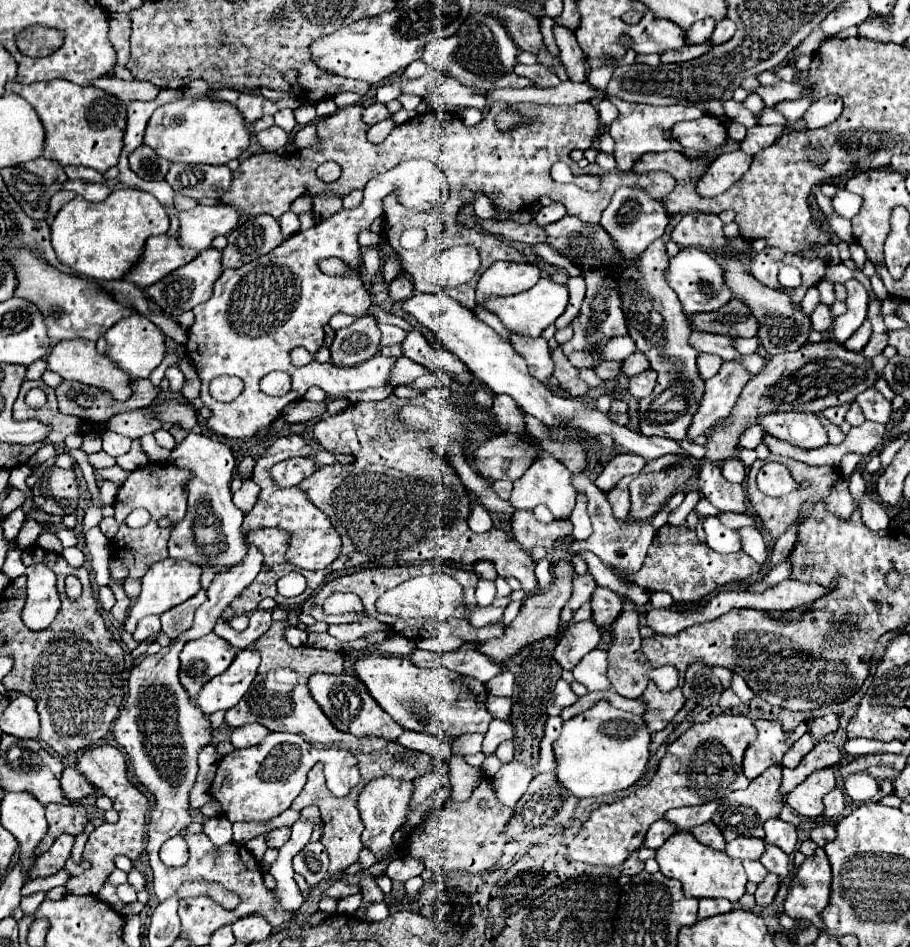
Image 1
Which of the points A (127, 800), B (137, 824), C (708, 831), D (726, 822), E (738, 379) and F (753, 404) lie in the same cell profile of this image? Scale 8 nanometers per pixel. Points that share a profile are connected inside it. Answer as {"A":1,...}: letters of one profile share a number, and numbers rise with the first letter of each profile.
{"A":1,"B":1,"C":2,"D":3,"E":4,"F":5}

